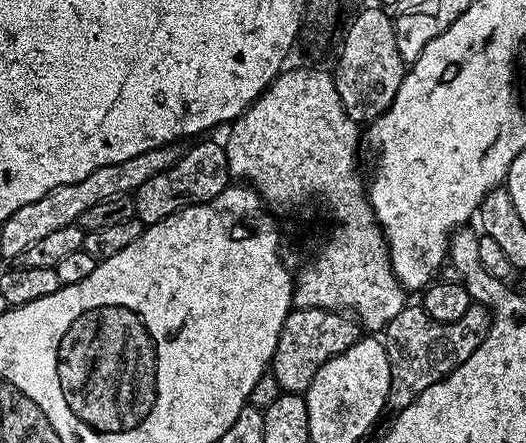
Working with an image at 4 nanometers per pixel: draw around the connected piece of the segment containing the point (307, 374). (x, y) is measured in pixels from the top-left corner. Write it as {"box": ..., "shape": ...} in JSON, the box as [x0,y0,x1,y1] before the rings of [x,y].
{"box":[270,308,361,395],"shape":[[[293,308],[292,312],[286,315],[286,323],[282,323],[282,331],[278,335],[278,347],[274,347],[270,371],[274,375],[274,379],[278,379],[283,392],[303,395],[307,393],[318,367],[322,367],[322,363],[326,363],[334,355],[342,355],[342,351],[346,351],[346,347],[350,347],[354,342],[360,340],[361,336],[360,322],[347,312],[335,309]]]}

